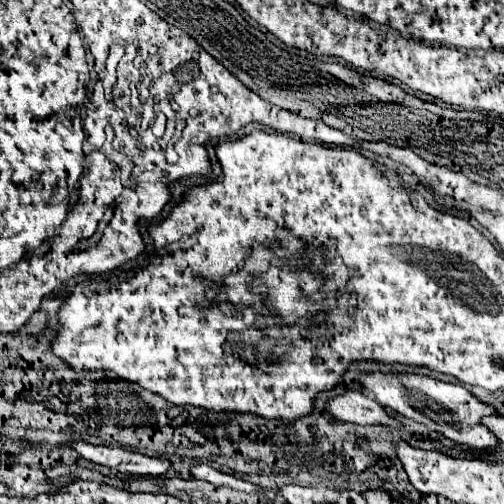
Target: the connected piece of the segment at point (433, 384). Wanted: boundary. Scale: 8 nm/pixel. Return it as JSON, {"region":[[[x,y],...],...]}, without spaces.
{"region":[[[360,372],[358,382],[364,392],[374,394],[376,402],[384,408],[392,408],[394,412],[402,414],[404,418],[410,418],[414,422],[426,424],[428,428],[442,432],[446,438],[468,446],[472,450],[488,450],[498,444],[496,436],[482,426],[480,418],[494,414],[494,408],[480,402],[476,396],[472,396],[464,386],[446,384],[440,380],[434,380],[430,376],[422,374],[406,374],[406,372]]]}

